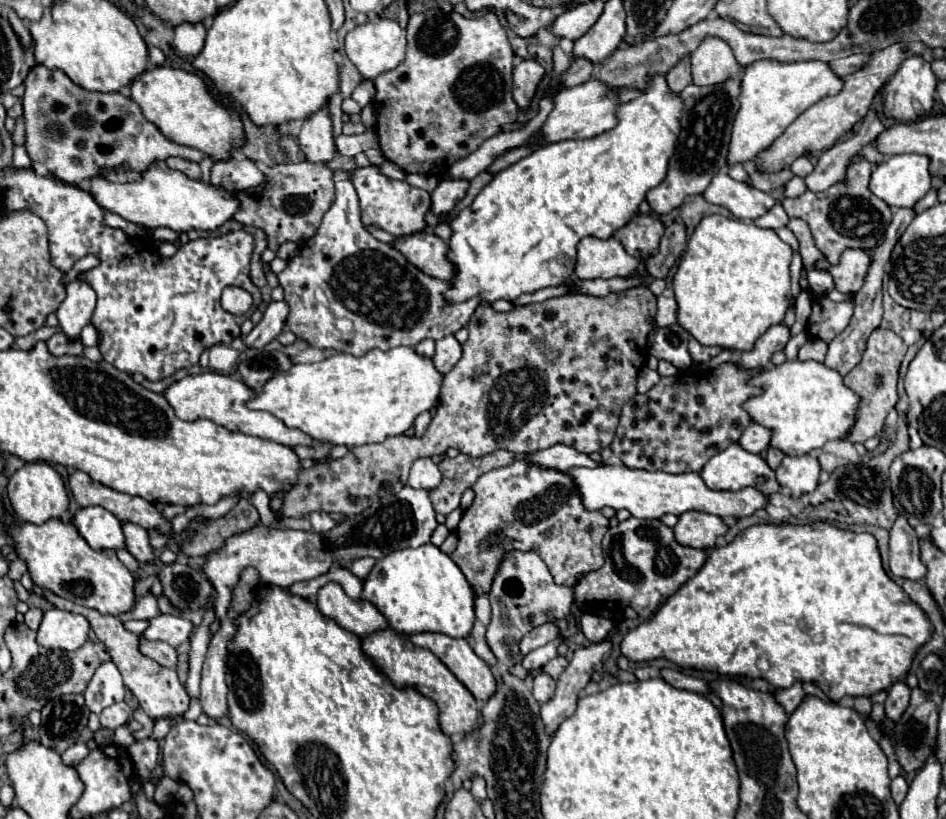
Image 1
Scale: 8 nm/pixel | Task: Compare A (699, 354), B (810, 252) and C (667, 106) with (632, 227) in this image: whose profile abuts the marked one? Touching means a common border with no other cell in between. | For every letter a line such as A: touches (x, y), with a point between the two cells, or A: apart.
A: apart
B: apart
C: touches (625, 224)

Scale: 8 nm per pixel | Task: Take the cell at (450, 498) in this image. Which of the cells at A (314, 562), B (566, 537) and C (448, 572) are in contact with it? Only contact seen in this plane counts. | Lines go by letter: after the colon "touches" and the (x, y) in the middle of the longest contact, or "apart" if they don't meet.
A: touches (431, 503)
B: touches (492, 469)
C: apart

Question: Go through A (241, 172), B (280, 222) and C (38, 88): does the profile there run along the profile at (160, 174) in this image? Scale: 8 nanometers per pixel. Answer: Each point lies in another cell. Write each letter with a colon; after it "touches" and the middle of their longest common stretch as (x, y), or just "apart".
A: touches (222, 187)
B: touches (240, 205)
C: touches (125, 182)

